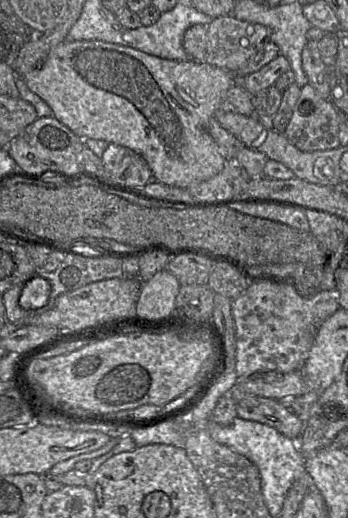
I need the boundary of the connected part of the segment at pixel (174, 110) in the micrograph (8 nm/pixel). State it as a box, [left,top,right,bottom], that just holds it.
[23,39,236,189]

